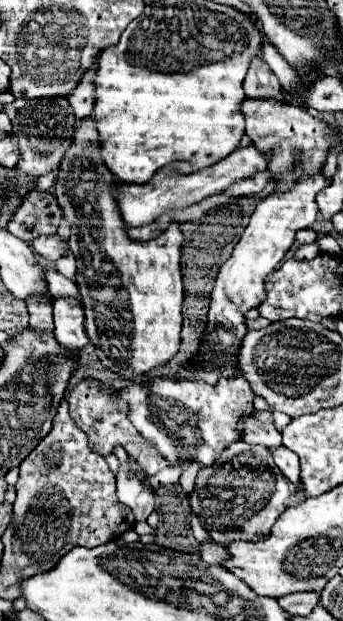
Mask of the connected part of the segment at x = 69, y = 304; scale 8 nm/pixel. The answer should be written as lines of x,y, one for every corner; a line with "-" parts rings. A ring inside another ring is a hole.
60,297
54,299
52,305
54,305
54,323
56,323
54,337
64,349
80,351
90,341
86,337
84,311
80,307
80,301
70,297

